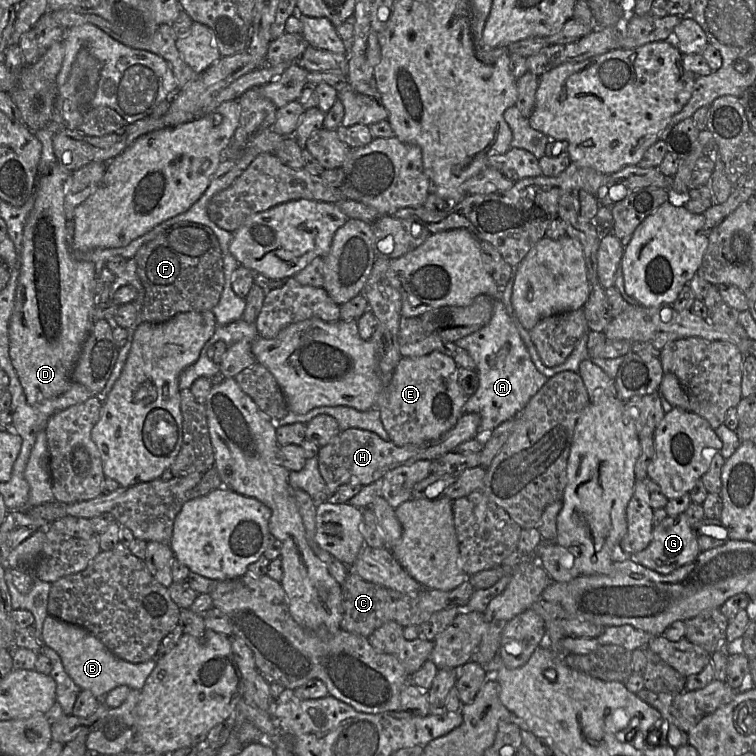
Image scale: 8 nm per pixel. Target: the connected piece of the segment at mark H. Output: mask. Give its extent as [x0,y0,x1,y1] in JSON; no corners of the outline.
[318,413,481,496]

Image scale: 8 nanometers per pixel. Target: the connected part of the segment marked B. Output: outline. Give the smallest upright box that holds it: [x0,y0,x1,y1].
[42,615,156,698]

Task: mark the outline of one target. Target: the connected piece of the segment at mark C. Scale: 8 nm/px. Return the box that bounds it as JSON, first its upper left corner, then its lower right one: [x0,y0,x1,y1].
[340,572,474,638]

